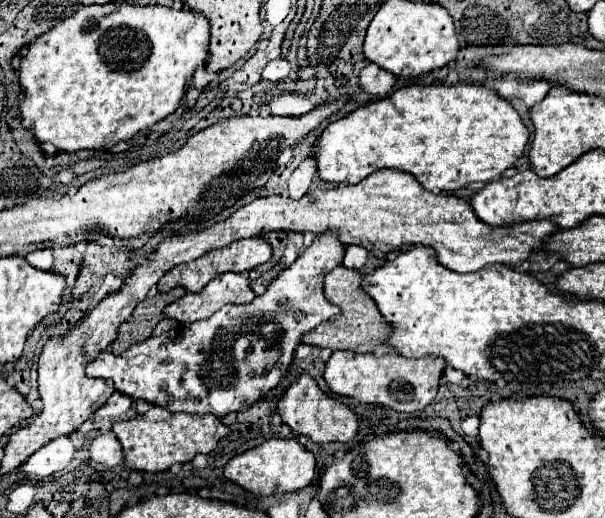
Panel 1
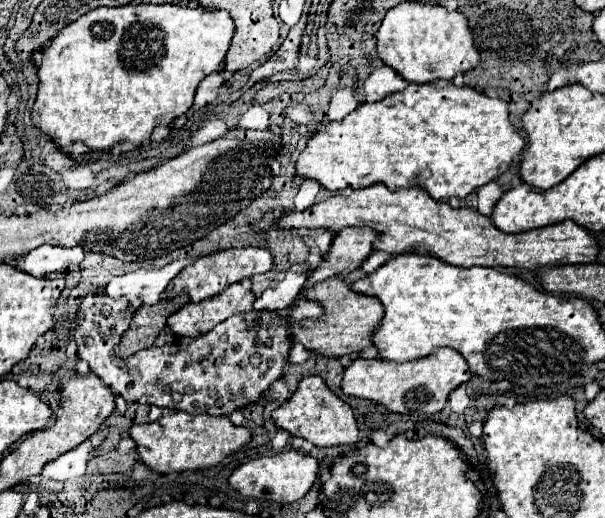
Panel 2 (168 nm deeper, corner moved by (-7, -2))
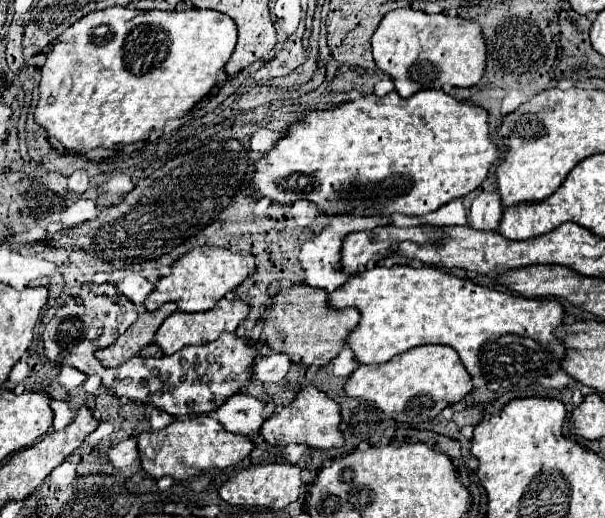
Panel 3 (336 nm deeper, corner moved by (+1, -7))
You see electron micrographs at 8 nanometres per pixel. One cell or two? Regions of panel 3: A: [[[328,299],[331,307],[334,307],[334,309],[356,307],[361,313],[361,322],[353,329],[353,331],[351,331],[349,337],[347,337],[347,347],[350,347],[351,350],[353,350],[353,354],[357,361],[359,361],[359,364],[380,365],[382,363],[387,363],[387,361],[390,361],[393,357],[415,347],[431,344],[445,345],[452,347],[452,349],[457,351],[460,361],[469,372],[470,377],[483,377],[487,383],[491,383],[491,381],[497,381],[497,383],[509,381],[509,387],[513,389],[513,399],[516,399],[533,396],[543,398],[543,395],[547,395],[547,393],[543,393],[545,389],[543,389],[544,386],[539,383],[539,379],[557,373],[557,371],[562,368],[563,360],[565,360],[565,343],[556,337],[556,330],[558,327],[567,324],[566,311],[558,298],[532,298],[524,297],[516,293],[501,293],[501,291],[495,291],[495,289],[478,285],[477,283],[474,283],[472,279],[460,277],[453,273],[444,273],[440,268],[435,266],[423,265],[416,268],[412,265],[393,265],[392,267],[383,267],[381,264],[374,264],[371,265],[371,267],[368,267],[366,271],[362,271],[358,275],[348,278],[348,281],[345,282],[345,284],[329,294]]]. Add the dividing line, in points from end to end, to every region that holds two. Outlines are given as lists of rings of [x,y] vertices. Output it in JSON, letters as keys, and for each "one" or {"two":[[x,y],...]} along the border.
{"A":"one"}

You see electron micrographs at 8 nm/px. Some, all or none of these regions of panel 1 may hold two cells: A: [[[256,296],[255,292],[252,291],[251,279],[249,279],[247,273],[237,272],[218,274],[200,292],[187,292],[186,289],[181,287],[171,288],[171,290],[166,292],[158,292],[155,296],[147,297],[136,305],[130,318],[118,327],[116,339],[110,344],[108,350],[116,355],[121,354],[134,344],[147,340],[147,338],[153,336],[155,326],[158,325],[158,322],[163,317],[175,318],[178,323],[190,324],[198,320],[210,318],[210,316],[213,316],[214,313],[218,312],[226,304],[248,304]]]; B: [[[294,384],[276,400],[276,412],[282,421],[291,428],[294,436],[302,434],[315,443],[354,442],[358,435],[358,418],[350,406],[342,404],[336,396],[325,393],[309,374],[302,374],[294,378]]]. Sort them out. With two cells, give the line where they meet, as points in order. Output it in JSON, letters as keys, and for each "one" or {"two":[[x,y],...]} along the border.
{"A":{"two":[[187,293],[172,301],[163,310],[165,316]]},"B":"one"}

